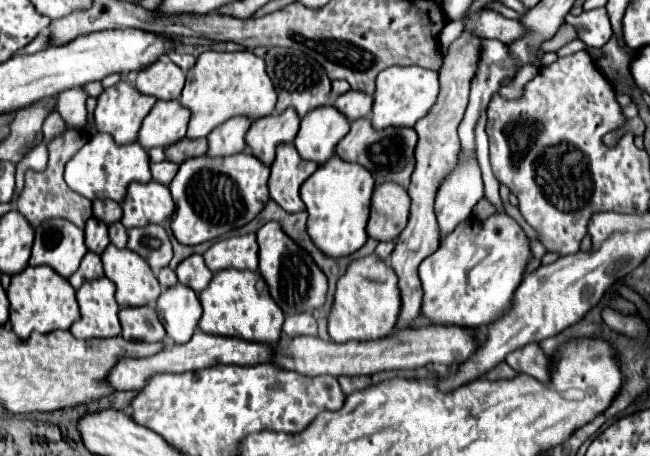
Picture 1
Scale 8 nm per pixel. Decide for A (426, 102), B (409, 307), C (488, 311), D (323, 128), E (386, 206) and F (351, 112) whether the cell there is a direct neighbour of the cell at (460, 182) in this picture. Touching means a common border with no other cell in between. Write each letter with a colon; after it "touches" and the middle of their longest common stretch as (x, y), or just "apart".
A: apart
B: touches (436, 194)
C: touches (456, 226)
D: apart
E: apart
F: apart

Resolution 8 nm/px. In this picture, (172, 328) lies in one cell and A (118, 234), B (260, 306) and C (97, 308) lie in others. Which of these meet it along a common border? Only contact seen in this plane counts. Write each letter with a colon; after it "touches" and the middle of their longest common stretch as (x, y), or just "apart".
A: apart
B: touches (202, 310)
C: apart

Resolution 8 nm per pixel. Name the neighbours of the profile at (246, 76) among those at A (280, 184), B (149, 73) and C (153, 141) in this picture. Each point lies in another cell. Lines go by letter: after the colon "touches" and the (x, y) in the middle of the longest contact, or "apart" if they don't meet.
A: apart
B: touches (183, 86)
C: touches (189, 117)

